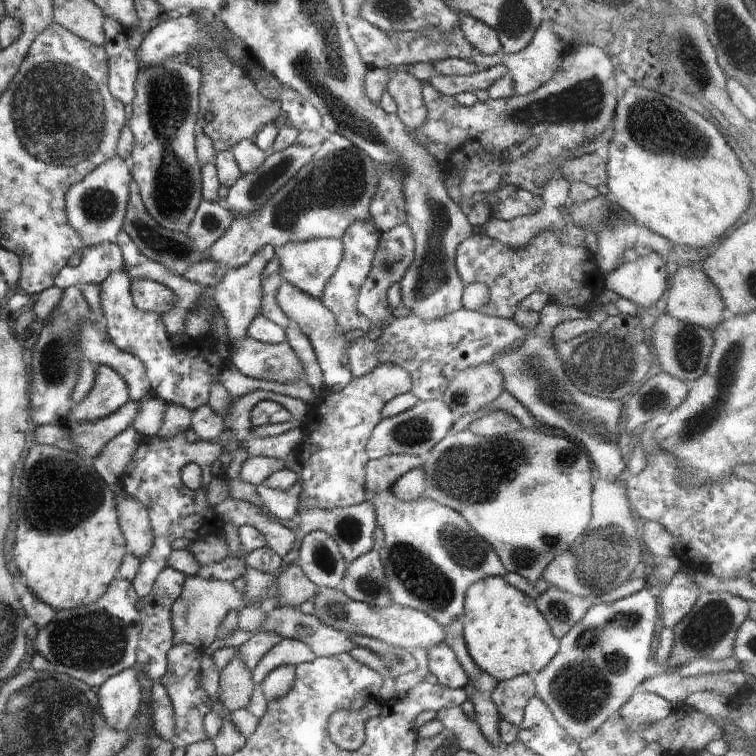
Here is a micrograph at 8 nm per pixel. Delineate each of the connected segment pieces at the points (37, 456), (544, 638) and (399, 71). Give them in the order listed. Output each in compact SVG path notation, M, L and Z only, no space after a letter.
M34 442L25 462L12 561L25 578L28 590L56 612L90 604L106 592L129 552L118 520L114 487L105 483L93 465L74 450Z
M489 576L473 582L465 592L463 612L458 619L462 621L463 635L472 660L481 671L487 672L497 681L539 673L559 651L559 639L552 634L534 599L510 586L505 577Z
M404 65L391 67L387 91L397 104L397 115L408 129L423 125L427 108L423 101L423 84Z

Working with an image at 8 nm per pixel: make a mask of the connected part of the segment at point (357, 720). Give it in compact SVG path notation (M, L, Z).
M370 701L361 709L340 709L330 715L328 732L331 741L341 749L354 752L365 743L365 724L369 718L378 716L381 703Z

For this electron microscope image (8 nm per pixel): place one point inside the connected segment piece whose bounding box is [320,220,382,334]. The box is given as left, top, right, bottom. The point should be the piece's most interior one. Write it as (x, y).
(360, 241)

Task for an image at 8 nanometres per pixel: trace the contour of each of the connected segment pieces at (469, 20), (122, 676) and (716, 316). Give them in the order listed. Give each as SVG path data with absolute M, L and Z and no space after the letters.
M455 11L460 19L460 30L464 33L466 40L483 55L498 55L502 45L496 31L468 13Z
M136 668L112 675L96 691L107 725L125 731L135 720L142 700Z
M695 264L680 265L670 279L667 289L666 314L676 320L704 327L709 331L715 329L724 320L725 304L717 286L708 278L708 275Z

